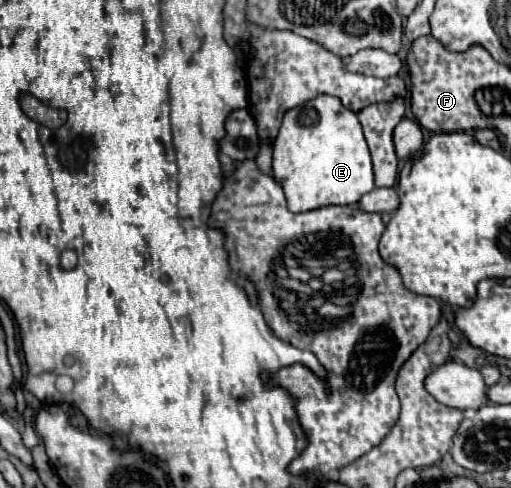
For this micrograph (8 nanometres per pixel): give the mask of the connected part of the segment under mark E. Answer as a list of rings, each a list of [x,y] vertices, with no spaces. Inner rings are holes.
[[[318,95],[308,103],[286,111],[278,137],[274,141],[272,173],[280,187],[284,189],[286,203],[292,213],[310,211],[324,205],[354,205],[362,195],[374,189],[370,151],[362,135],[360,121],[354,111],[344,107],[342,101],[332,95]]]

